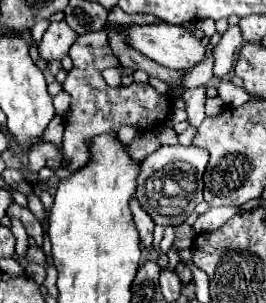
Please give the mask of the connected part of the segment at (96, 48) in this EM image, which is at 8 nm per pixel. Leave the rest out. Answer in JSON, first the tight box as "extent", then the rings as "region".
{"extent":[62,31,172,171],"region":[[[92,31],[86,35],[80,35],[78,41],[70,47],[68,53],[74,61],[74,67],[70,69],[64,91],[72,95],[72,113],[64,123],[64,137],[62,137],[62,151],[66,157],[66,169],[78,171],[80,165],[86,165],[88,161],[88,143],[92,137],[116,131],[122,125],[132,125],[136,129],[148,129],[158,127],[168,119],[168,113],[172,109],[172,101],[168,95],[158,93],[154,87],[144,83],[132,83],[128,87],[108,87],[102,79],[100,71],[106,67],[116,67],[118,59],[114,57],[110,45],[108,45],[108,31]]]}

